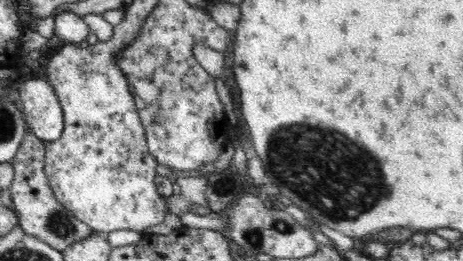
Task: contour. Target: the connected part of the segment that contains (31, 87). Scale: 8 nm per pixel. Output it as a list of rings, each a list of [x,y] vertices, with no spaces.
[[[40,79],[26,80],[18,88],[22,106],[20,110],[34,136],[46,142],[61,138],[65,128],[63,107],[49,82]]]

